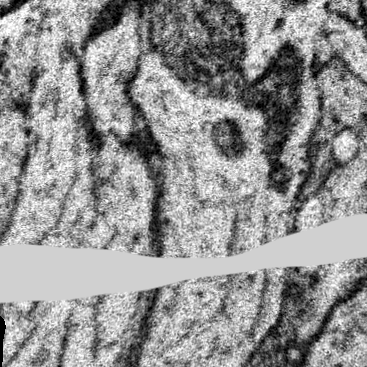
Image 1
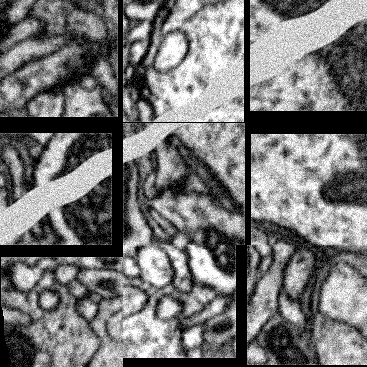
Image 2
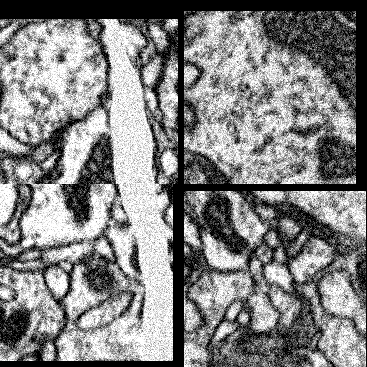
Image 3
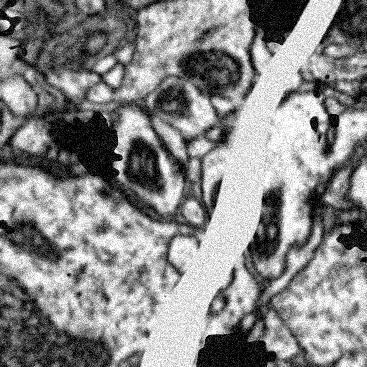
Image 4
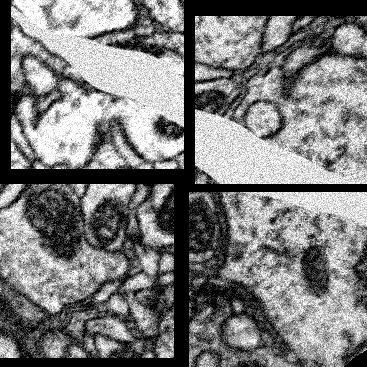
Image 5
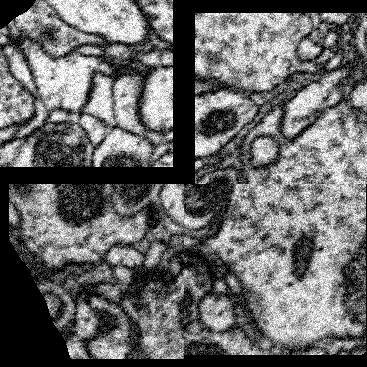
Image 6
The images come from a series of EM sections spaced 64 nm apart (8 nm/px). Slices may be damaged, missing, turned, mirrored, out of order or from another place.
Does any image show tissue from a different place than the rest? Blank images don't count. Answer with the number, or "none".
1

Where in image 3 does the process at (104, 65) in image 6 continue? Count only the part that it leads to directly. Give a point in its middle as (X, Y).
(72, 185)

